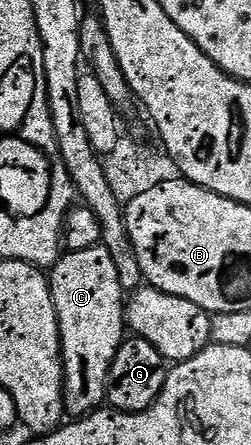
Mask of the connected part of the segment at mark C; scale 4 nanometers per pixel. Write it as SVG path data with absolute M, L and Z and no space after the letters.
M104 245L62 254L47 278L61 334L65 409L70 416L84 417L106 402L109 370L127 338L127 293L119 285L119 269Z

